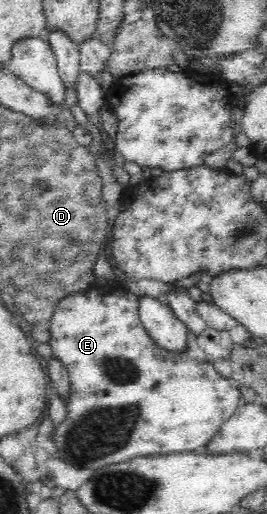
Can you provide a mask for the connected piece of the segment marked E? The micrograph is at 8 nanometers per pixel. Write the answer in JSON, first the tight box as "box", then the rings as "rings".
{"box":[45,286,242,469],"rings":[[[101,286],[91,287],[91,291],[75,292],[73,295],[63,297],[57,304],[53,317],[45,326],[51,332],[51,338],[48,343],[52,347],[52,355],[67,368],[71,380],[71,389],[67,402],[67,419],[61,423],[55,433],[52,434],[52,441],[57,447],[56,456],[65,463],[83,469],[99,469],[109,465],[121,464],[130,461],[134,457],[145,457],[145,455],[159,455],[163,453],[181,453],[202,451],[217,435],[219,428],[227,421],[235,410],[242,404],[241,394],[236,385],[221,375],[214,365],[207,361],[193,359],[188,353],[171,354],[167,350],[155,345],[149,337],[145,326],[142,325],[139,315],[139,299],[135,294],[129,297],[127,291],[115,291],[115,293],[101,293]]]}

